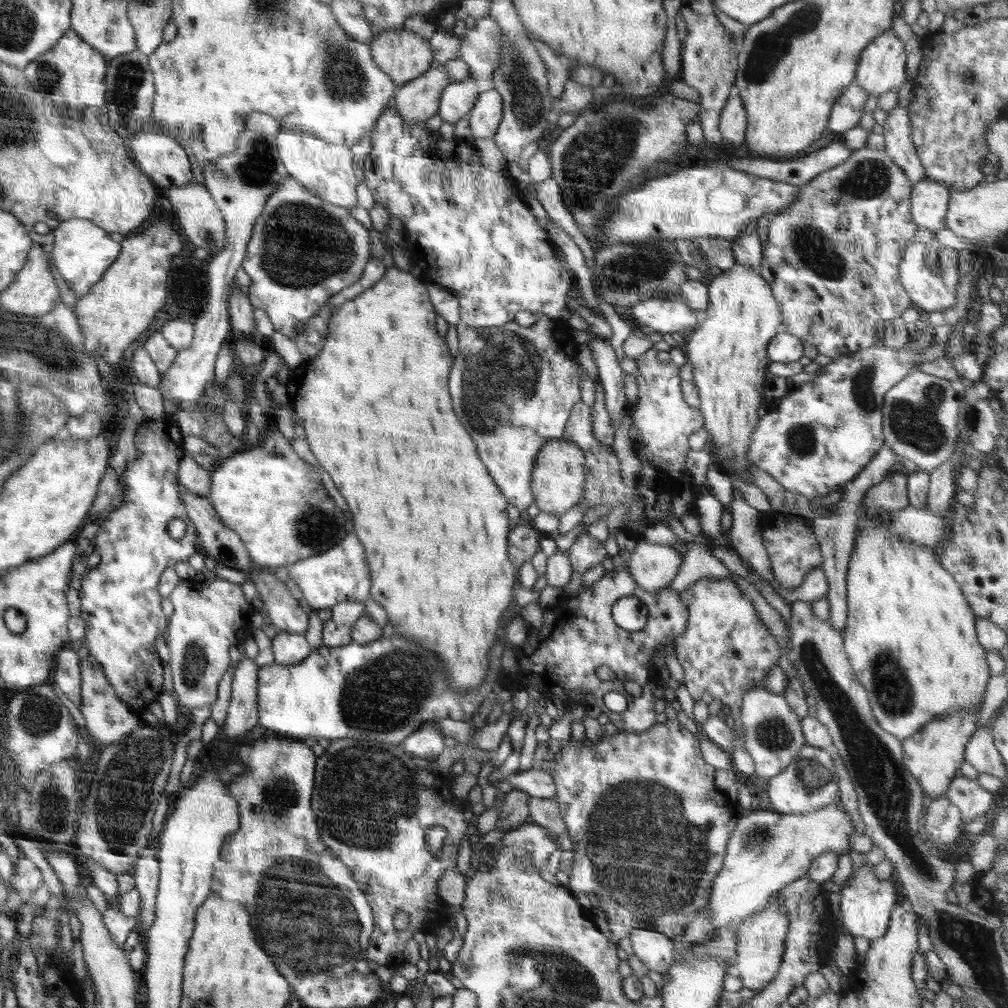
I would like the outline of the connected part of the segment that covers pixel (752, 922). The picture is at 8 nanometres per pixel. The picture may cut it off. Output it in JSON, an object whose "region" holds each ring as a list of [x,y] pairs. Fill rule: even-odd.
{"region":[[[775,895],[771,902],[762,910],[751,915],[740,924],[737,932],[736,962],[734,966],[740,974],[742,986],[750,990],[763,989],[777,976],[782,964],[786,938],[788,935],[788,916],[784,912],[781,900]]]}

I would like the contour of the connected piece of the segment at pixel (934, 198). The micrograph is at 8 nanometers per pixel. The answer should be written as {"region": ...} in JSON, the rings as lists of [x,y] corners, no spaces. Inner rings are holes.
{"region":[[[930,179],[919,180],[911,192],[912,220],[918,228],[933,231],[946,228],[945,218],[949,205],[949,188],[944,183]]]}

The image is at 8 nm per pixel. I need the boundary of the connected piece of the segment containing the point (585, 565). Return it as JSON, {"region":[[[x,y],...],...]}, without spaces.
{"region":[[[588,532],[580,533],[567,552],[572,572],[581,574],[596,565],[604,564],[607,556],[605,544],[591,537]]]}

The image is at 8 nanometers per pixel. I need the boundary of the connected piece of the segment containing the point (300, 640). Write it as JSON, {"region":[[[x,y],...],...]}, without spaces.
{"region":[[[278,631],[271,641],[275,663],[279,665],[298,664],[312,651],[304,634]]]}

